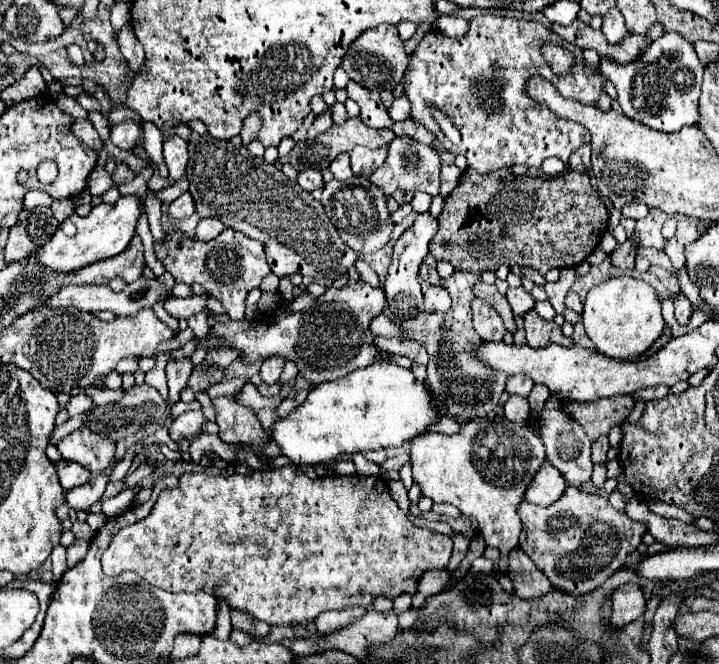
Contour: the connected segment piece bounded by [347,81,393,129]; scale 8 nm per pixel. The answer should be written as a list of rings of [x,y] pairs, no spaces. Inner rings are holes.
[[[353,81],[347,83],[347,95],[359,103],[361,107],[361,119],[365,125],[373,127],[373,129],[383,129],[383,127],[391,127],[393,121],[387,113],[387,107],[381,103],[379,91],[369,91]]]

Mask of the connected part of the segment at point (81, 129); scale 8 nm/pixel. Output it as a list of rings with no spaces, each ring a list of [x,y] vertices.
[[[75,119],[73,123],[71,123],[71,131],[73,131],[73,135],[77,137],[77,139],[81,139],[87,147],[91,147],[93,151],[101,151],[103,149],[103,141],[101,141],[101,137],[97,135],[97,131],[95,131],[95,127],[91,125],[91,121],[89,119]]]

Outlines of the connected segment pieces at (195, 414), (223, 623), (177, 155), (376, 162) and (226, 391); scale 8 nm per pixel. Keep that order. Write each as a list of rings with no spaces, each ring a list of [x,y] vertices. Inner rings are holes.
[[[201,409],[197,411],[187,411],[183,415],[179,415],[173,425],[169,427],[169,435],[173,441],[181,441],[189,435],[199,435],[201,433],[201,427],[207,423],[207,417],[203,415]]]
[[[219,601],[219,609],[217,609],[217,625],[213,629],[213,635],[217,639],[227,639],[231,633],[231,619],[229,619],[229,605],[227,601]]]
[[[173,135],[173,139],[165,139],[163,157],[165,157],[165,165],[169,167],[171,179],[175,179],[175,181],[183,179],[183,175],[187,171],[187,161],[189,161],[187,141],[183,141],[179,135]]]
[[[355,147],[351,151],[351,169],[355,175],[371,175],[377,167],[381,167],[387,159],[387,147],[369,149],[369,147]]]
[[[235,379],[235,381],[221,381],[217,385],[211,385],[205,393],[209,397],[227,397],[227,395],[233,395],[237,391],[241,391],[241,387],[245,385],[247,381],[245,379]]]

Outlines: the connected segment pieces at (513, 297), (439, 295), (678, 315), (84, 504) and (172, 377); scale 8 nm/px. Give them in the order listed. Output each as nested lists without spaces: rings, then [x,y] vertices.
[[[517,287],[517,289],[507,289],[507,301],[513,309],[515,315],[525,315],[527,311],[533,309],[535,305],[535,299],[531,297],[531,293],[527,293],[523,287]]]
[[[429,287],[429,291],[423,295],[425,299],[425,311],[427,313],[445,313],[451,307],[451,299],[445,287]]]
[[[677,293],[673,303],[675,303],[675,319],[677,319],[681,325],[687,325],[689,319],[691,319],[691,313],[693,313],[693,307],[691,307],[689,299],[687,299],[683,293]]]
[[[99,475],[99,479],[89,479],[89,483],[69,489],[65,493],[65,505],[75,511],[87,511],[103,495],[107,481],[109,481],[107,475]]]
[[[189,359],[183,361],[169,361],[167,363],[167,381],[169,381],[169,397],[167,403],[175,405],[181,399],[181,391],[187,387],[189,375],[193,371],[193,365]]]

